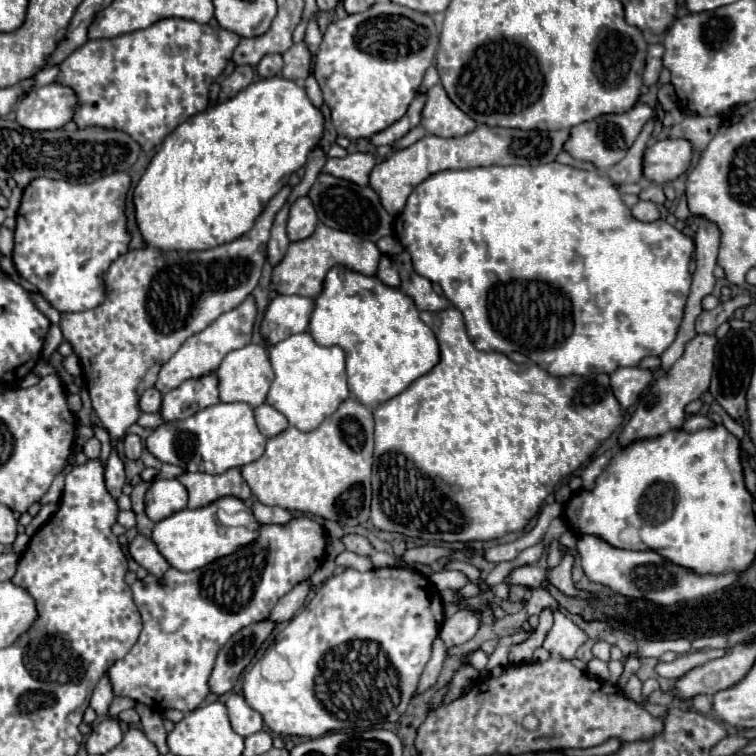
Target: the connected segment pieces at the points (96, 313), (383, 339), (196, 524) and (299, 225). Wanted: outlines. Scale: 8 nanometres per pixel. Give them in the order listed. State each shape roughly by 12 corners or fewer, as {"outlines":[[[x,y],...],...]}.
{"outlines":[[[266,242],[130,250],[60,316],[112,440],[188,336],[252,294]],[[346,266],[308,332],[368,408],[438,362],[414,300]],[[226,500],[184,508],[152,530],[168,564],[190,572],[256,540],[260,524],[228,528]],[[308,196],[290,206],[288,238],[308,238],[318,224]]]}

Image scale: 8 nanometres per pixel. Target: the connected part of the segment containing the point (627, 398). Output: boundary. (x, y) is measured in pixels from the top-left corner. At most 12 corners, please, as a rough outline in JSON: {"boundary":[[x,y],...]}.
{"boundary":[[636,366],[610,374],[622,410],[630,408],[652,380]]}

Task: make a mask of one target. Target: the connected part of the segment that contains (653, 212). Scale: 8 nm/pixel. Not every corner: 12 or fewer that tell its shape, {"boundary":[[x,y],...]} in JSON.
{"boundary":[[640,200],[632,206],[632,214],[640,222],[660,218],[654,202]]}

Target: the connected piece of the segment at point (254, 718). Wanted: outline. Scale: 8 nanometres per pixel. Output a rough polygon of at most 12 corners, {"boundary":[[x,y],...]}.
{"boundary":[[242,694],[226,700],[232,730],[242,738],[264,728],[262,716]]}

